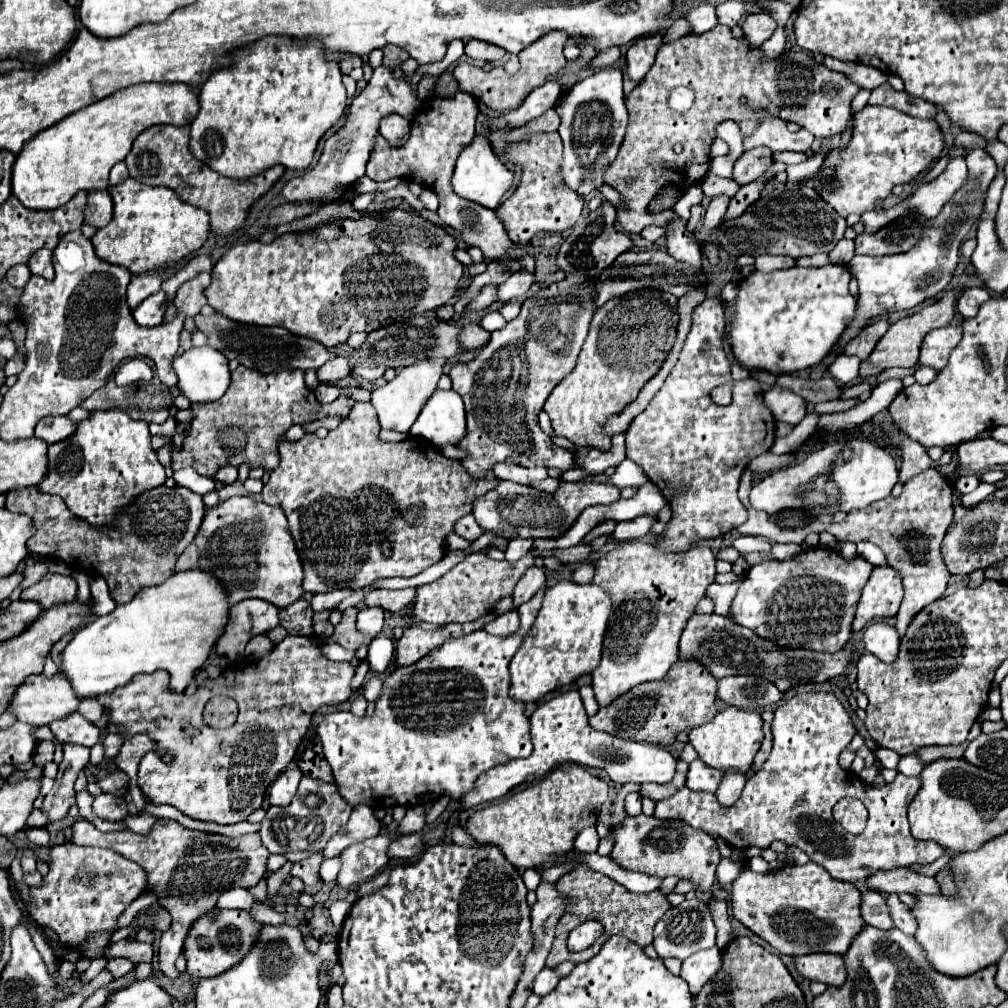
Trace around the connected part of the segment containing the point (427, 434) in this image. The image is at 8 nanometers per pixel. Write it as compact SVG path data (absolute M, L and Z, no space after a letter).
M436 390L410 428L410 434L424 438L438 448L460 444L460 438L466 434L462 398L452 390Z

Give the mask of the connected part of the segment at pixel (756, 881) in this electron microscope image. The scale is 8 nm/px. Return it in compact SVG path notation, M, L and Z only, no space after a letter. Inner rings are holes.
M806 862L804 866L788 864L784 870L770 874L756 874L746 868L732 882L730 894L734 918L766 940L778 954L846 954L852 938L866 924L860 914L860 890L832 878L814 862Z

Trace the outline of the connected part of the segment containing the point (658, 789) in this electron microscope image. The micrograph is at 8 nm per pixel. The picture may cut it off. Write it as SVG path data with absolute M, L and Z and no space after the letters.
M680 760L680 762L678 762L676 776L674 776L672 782L668 782L668 784L660 784L660 786L656 786L656 784L644 784L644 786L642 786L642 796L652 798L654 802L664 800L664 798L670 798L672 794L676 794L676 790L684 788L686 782L682 782L682 774L684 774L684 780L686 780L686 772L688 772L688 764L686 764L684 760Z

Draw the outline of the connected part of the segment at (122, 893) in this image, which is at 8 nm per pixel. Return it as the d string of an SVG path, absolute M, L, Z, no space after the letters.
M64 842L50 850L50 870L42 886L30 888L32 902L26 904L30 918L58 934L58 942L68 950L78 952L80 944L98 932L114 932L118 916L130 902L146 892L148 878L144 868L128 858L106 848L76 846Z

